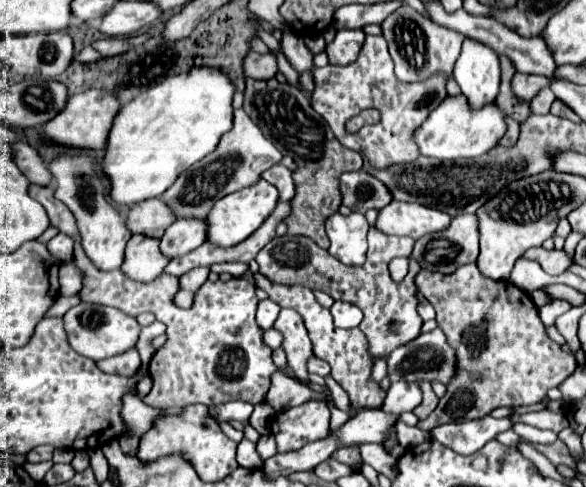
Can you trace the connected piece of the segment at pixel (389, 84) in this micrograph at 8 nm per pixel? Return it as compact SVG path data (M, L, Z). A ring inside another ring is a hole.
M292 29L282 31L280 47L282 47L286 59L290 61L290 65L298 73L312 71L314 85L316 85L312 91L312 97L310 97L312 109L318 115L322 115L322 119L330 125L336 139L344 147L364 155L376 169L384 169L384 167L400 165L400 163L414 163L418 159L418 149L412 143L412 131L446 97L448 75L432 75L432 79L426 79L424 83L402 85L394 77L394 65L388 55L386 39L382 35L368 35L358 53L358 59L346 67L336 67L336 65L328 65L324 69L314 67L313 55L306 47L304 36ZM364 107L378 107L378 111L382 115L380 121L376 125L364 125L358 133L348 133L346 121L350 117L358 115Z

